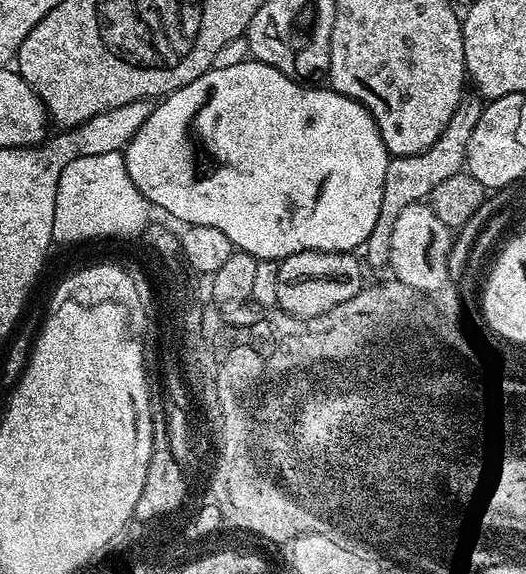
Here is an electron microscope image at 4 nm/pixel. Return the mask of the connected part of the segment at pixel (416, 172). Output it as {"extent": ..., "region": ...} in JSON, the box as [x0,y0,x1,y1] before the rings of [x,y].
{"extent":[364,94,482,269],"region":[[[475,94],[463,96],[448,126],[432,147],[416,155],[391,158],[384,175],[384,195],[380,199],[380,215],[376,219],[376,227],[372,227],[372,235],[368,235],[364,246],[364,254],[366,253],[364,261],[369,268],[370,265],[378,269],[381,265],[391,264],[392,226],[396,223],[396,215],[400,215],[404,207],[425,202],[431,191],[440,187],[440,183],[444,183],[444,179],[452,179],[452,175],[460,173],[465,168],[468,141],[482,114],[482,106],[481,98]]]}

